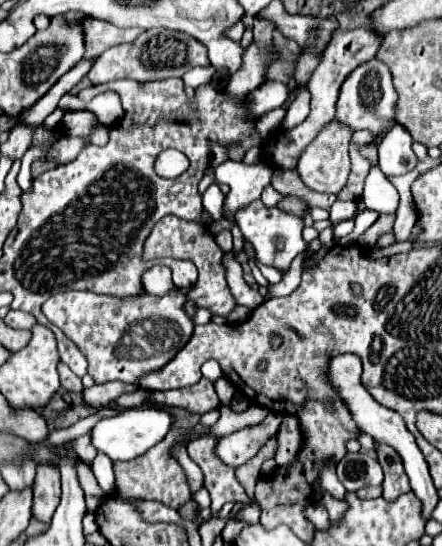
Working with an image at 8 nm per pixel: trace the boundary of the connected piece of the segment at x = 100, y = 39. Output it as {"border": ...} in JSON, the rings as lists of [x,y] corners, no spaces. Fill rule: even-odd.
{"border":[[[86,18],[84,22],[80,22],[80,28],[84,30],[84,58],[88,58],[88,62],[96,62],[102,50],[124,42],[134,42],[142,34],[140,28],[116,28],[94,18]]]}

